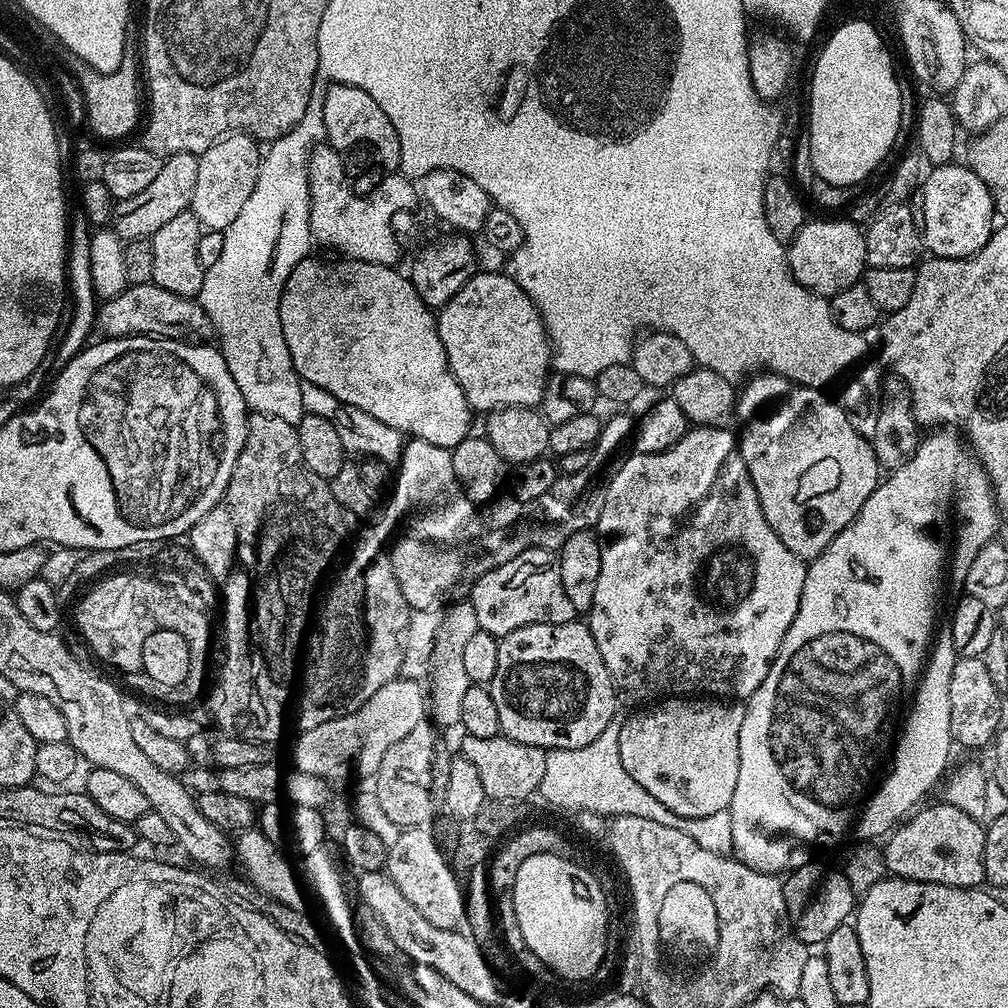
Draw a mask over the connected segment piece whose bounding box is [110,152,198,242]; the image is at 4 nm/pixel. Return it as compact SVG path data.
M179 152L167 157L161 163L154 182L150 182L150 186L146 186L142 194L134 194L134 198L126 198L117 203L112 211L111 231L119 234L120 239L125 242L149 239L165 222L170 222L178 214L191 209L196 179L198 179L197 153Z

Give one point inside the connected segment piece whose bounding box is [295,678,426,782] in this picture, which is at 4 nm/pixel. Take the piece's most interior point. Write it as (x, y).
(332, 750)

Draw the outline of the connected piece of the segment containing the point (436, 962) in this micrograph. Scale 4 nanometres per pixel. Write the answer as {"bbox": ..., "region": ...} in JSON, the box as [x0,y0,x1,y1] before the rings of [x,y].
{"bbox":[356,870,501,1006],"region":[[[383,870],[361,872],[357,880],[360,880],[356,884],[357,890],[360,891],[359,903],[370,906],[370,910],[374,910],[378,922],[382,922],[386,934],[390,934],[390,942],[394,942],[397,953],[401,957],[409,956],[413,965],[421,964],[438,970],[442,978],[454,982],[458,990],[470,994],[470,998],[486,1006],[499,1002],[501,977],[488,963],[488,959],[480,952],[479,946],[473,942],[471,936],[454,928],[438,930],[438,926],[426,922],[426,918],[422,918],[422,914],[418,914],[418,910],[414,910],[414,906],[410,906],[406,898],[402,898],[398,886],[390,882],[387,872]]]}

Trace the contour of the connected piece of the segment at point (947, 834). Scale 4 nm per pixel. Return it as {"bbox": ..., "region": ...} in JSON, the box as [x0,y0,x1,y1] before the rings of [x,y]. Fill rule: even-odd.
{"bbox":[882,804,985,888],"region":[[[931,804],[913,811],[887,837],[888,845],[882,848],[885,869],[901,880],[945,884],[951,888],[983,885],[985,825],[970,818],[970,814],[958,810],[953,804]]]}

